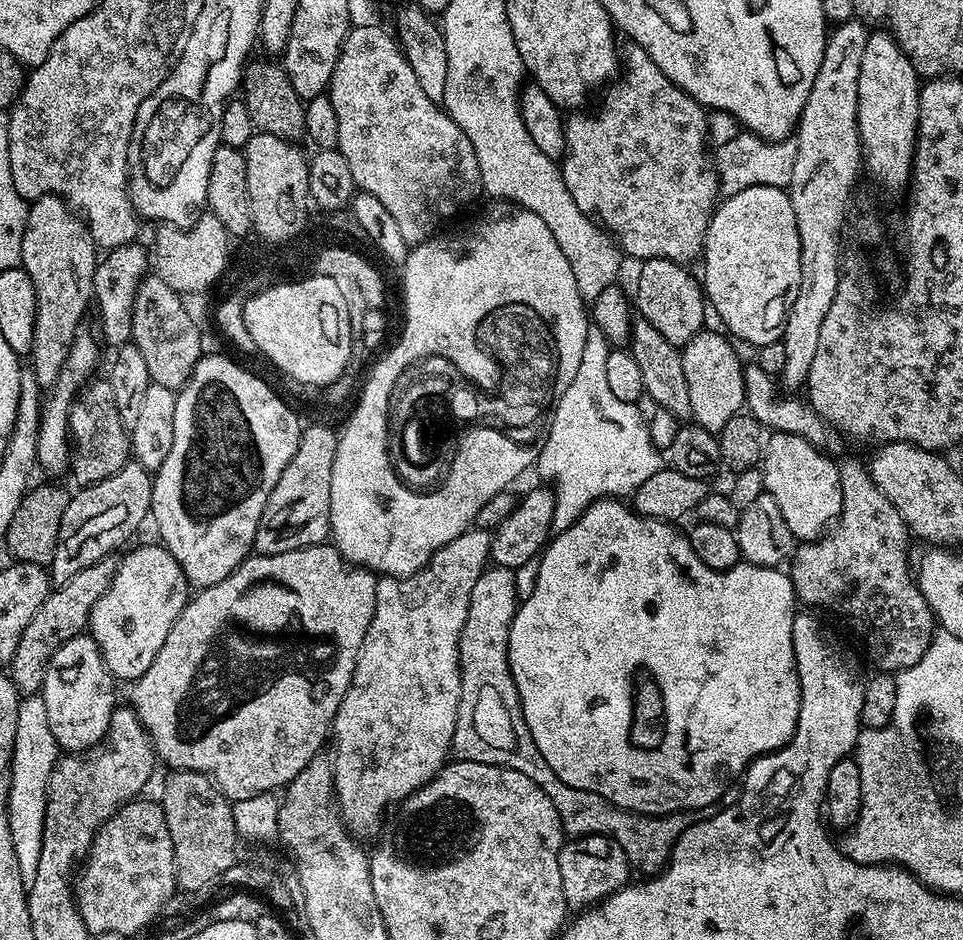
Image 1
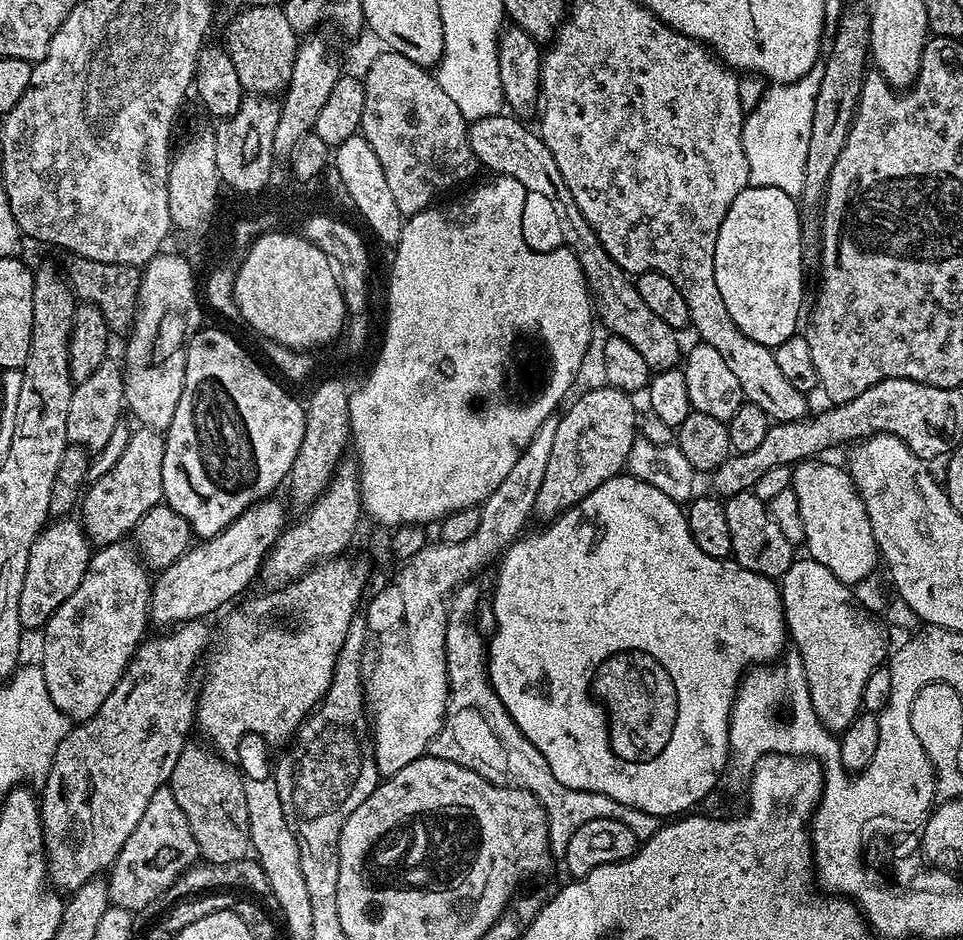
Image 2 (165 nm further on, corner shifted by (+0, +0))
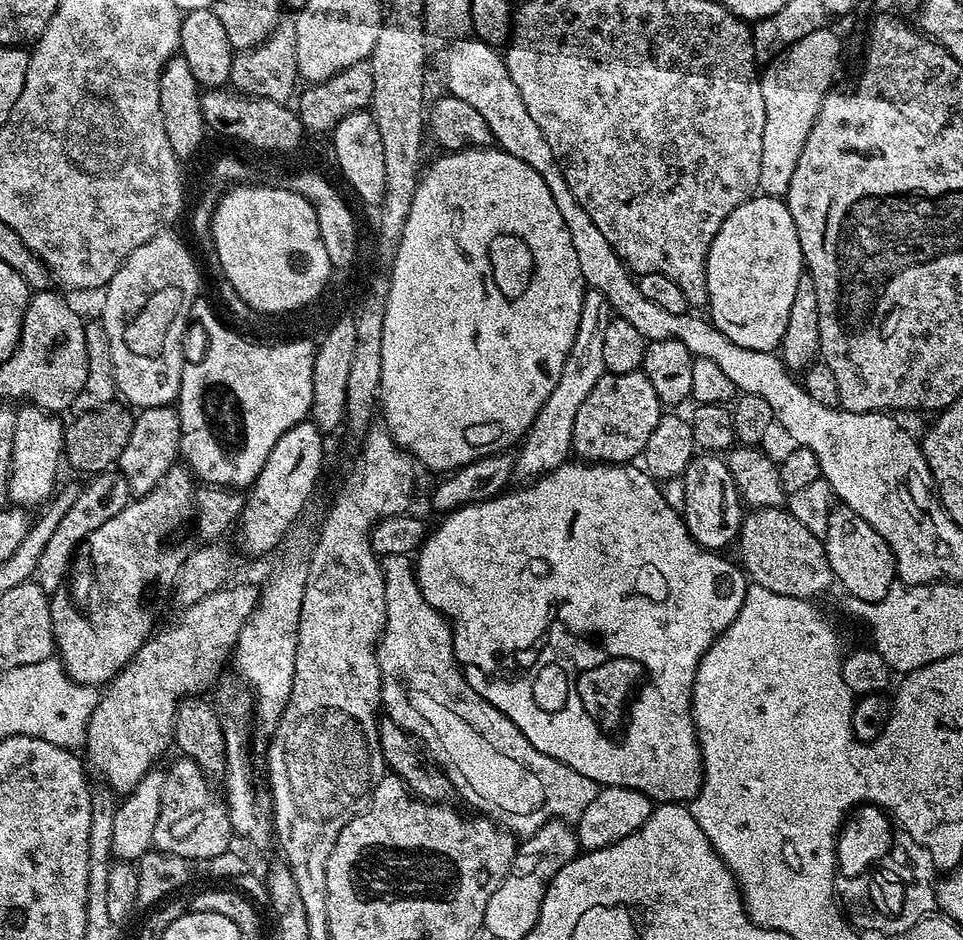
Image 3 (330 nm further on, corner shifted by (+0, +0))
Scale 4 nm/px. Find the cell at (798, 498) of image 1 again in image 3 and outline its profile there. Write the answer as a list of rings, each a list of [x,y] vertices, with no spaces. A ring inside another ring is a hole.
[[[847,506],[833,507],[822,539],[835,583],[841,584],[849,592],[847,595],[851,599],[873,604],[886,598],[897,579],[896,559],[890,546],[886,546],[882,534],[878,534],[878,530],[874,530],[874,526],[866,522],[866,518],[854,514],[854,510]]]

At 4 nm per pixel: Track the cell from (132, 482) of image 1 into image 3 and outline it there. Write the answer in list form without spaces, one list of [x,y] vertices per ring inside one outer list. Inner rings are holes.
[[[154,406],[139,409],[132,421],[126,450],[122,450],[118,470],[128,483],[133,497],[145,496],[162,482],[165,474],[177,463],[180,454],[180,414],[172,406]]]

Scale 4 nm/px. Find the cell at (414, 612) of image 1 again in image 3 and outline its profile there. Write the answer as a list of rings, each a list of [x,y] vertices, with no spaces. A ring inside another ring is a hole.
[[[588,288],[582,298],[582,314],[576,317],[576,333],[574,346],[568,348],[566,362],[560,365],[558,382],[550,390],[550,398],[536,412],[534,422],[528,427],[528,432],[522,437],[522,443],[515,453],[515,479],[520,482],[531,482],[539,476],[552,472],[560,464],[569,459],[572,452],[572,435],[574,434],[574,418],[578,418],[578,410],[582,402],[594,386],[598,386],[598,378],[606,375],[606,362],[602,355],[602,341],[608,321],[614,313],[610,302],[598,294],[598,290]]]

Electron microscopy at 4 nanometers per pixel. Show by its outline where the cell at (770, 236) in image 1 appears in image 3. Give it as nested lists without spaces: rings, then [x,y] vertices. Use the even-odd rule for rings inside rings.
[[[757,194],[722,222],[722,230],[714,238],[708,251],[708,302],[707,315],[712,325],[730,342],[746,346],[746,350],[776,352],[782,334],[786,334],[786,321],[790,319],[790,305],[794,302],[794,290],[798,290],[798,278],[805,271],[804,255],[787,203],[775,196]]]

